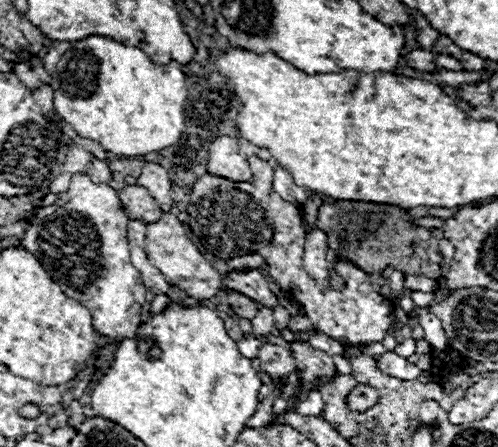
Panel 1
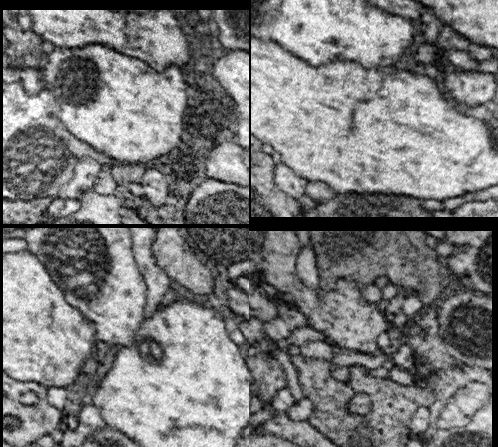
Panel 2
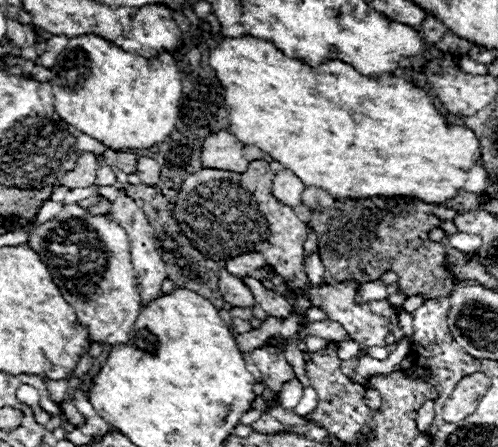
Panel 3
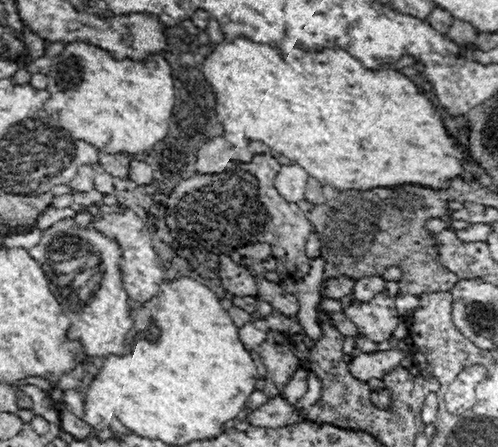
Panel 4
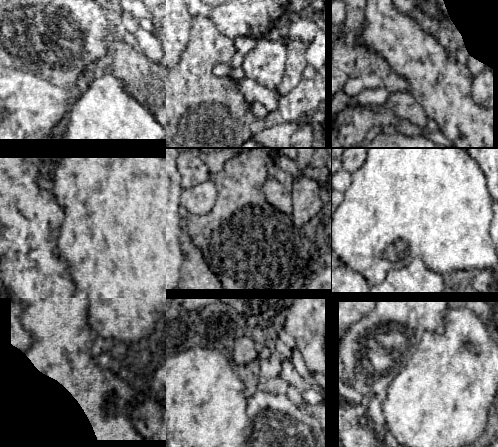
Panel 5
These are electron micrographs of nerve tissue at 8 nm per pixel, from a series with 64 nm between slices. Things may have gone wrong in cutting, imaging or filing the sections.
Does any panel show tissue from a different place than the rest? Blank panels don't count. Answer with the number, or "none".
none

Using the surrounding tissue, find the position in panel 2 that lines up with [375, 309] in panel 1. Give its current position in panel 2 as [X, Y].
[368, 316]

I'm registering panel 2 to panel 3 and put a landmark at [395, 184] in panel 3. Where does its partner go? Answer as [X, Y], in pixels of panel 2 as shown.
[397, 177]

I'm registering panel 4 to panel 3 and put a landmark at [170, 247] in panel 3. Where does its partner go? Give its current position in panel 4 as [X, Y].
[166, 254]

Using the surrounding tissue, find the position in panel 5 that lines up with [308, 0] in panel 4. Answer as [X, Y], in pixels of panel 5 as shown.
[17, 296]

